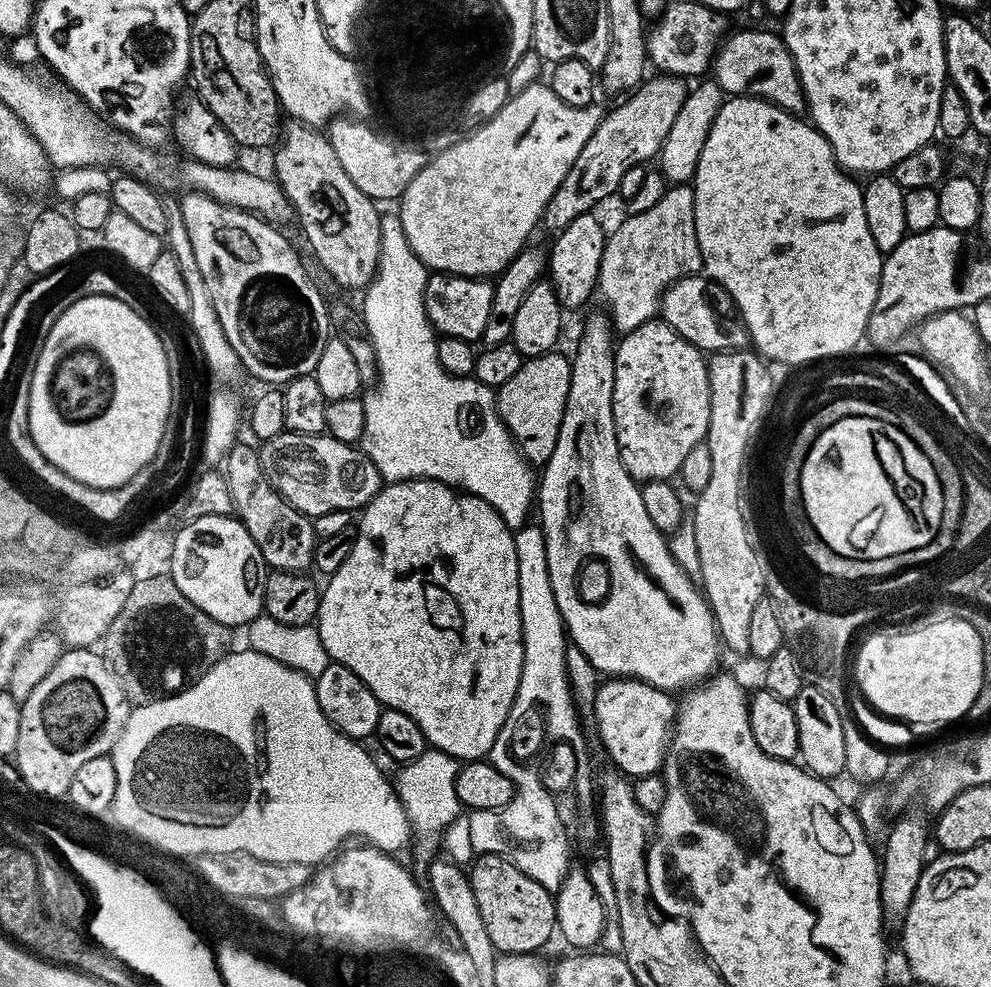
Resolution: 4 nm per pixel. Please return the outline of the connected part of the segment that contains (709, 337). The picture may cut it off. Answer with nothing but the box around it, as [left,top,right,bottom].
[659,274,748,354]

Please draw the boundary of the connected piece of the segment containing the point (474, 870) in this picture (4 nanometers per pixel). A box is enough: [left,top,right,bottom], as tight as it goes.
[470,853,557,954]

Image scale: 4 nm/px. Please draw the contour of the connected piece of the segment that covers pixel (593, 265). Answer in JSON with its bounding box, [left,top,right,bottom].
[547,212,606,309]

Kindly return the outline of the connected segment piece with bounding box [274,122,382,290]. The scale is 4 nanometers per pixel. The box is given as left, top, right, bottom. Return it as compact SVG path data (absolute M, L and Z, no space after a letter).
M299 122L285 123L275 152L275 179L292 205L295 219L300 219L304 236L325 274L344 288L367 289L376 277L380 253L382 212L376 209L377 201L354 186L323 131Z

